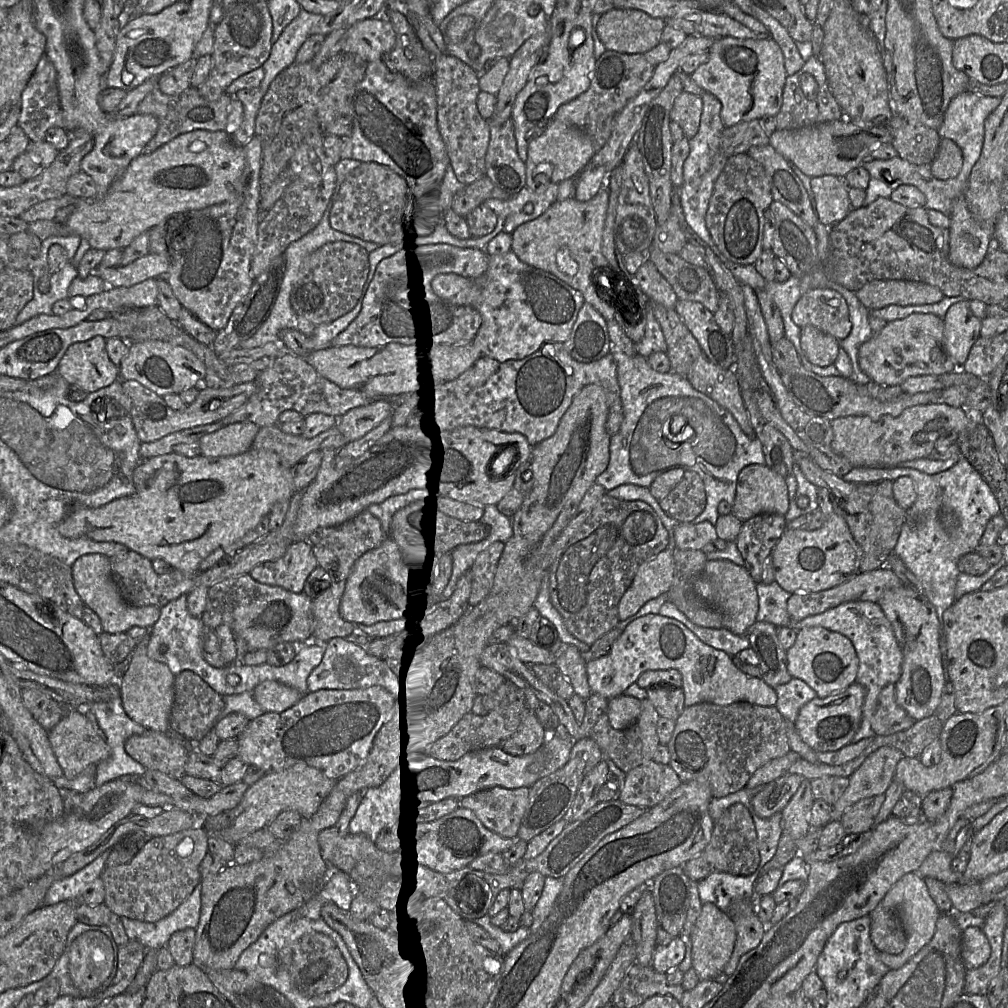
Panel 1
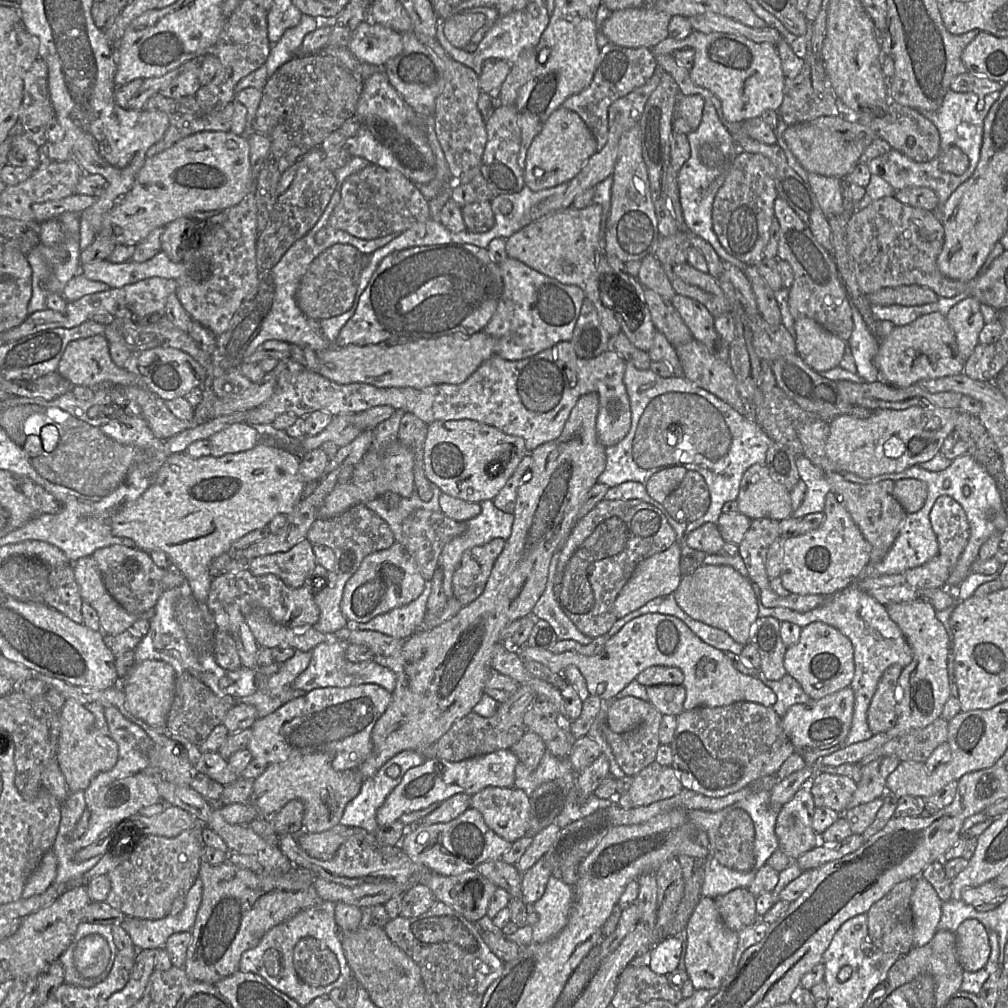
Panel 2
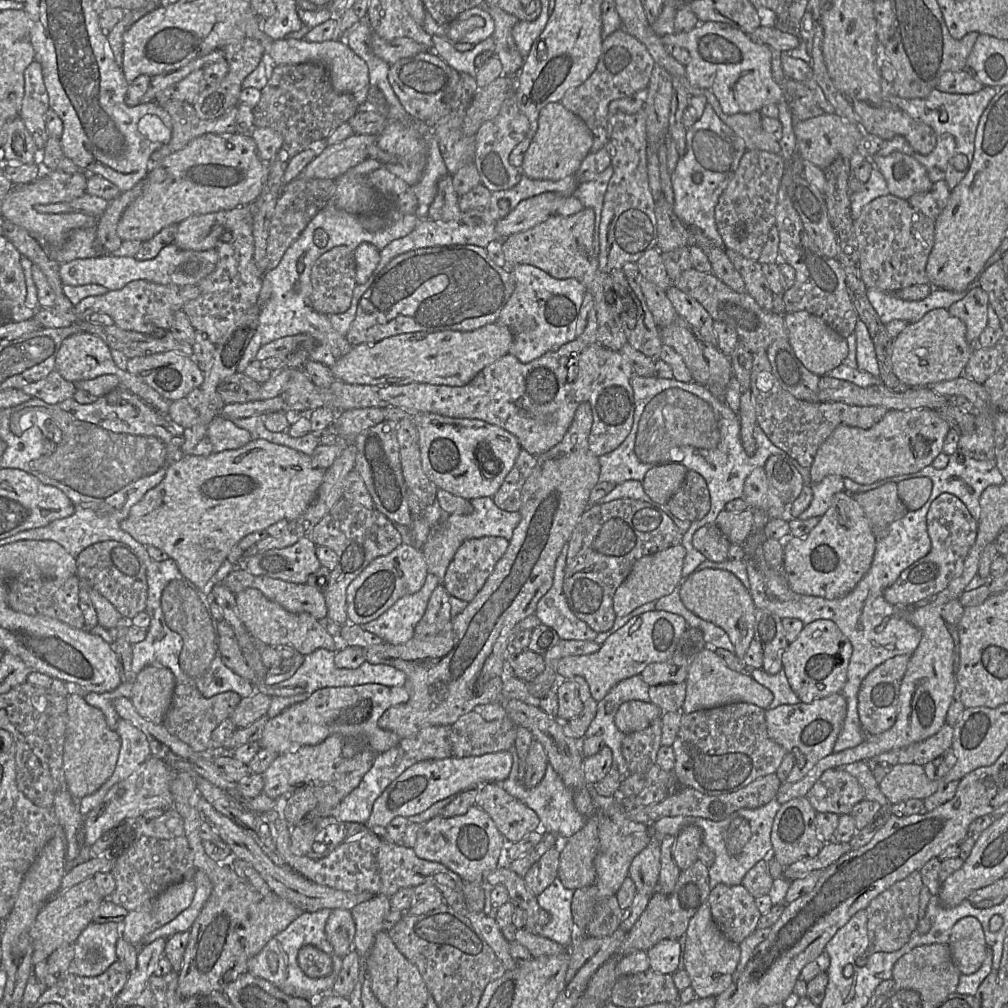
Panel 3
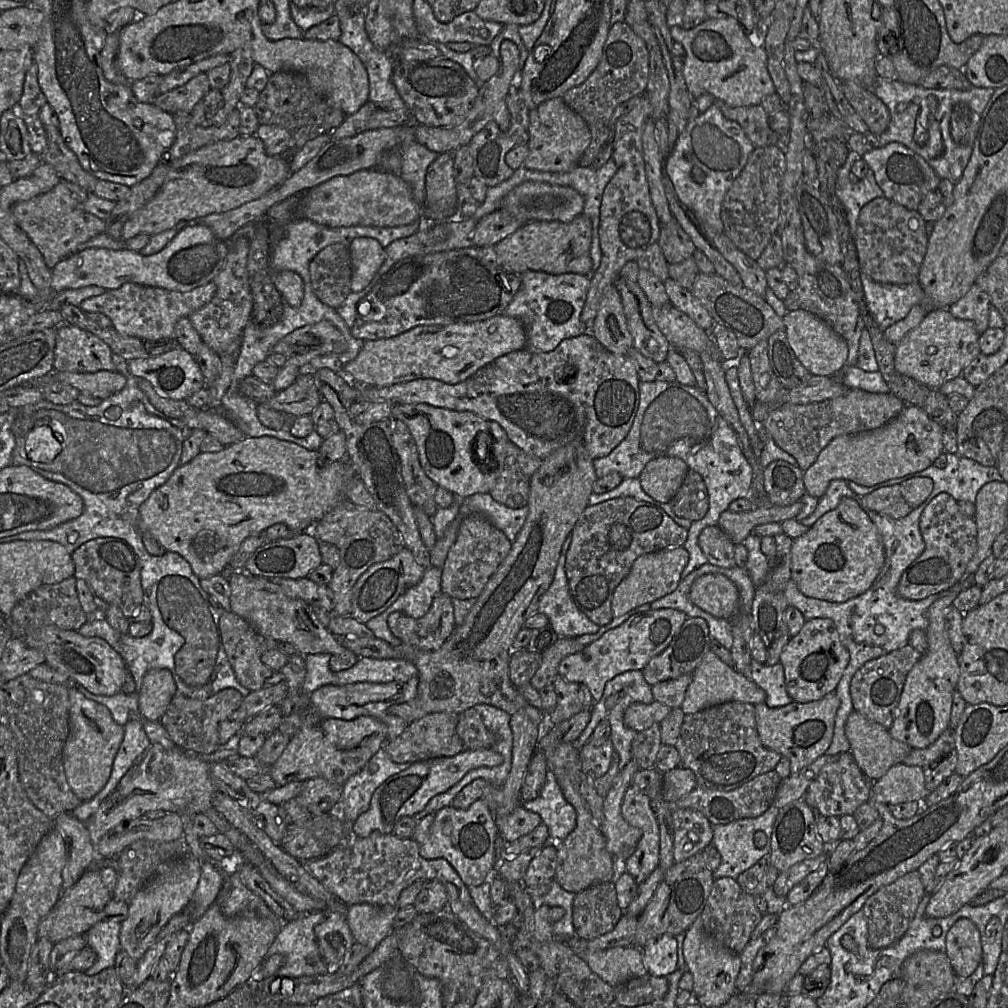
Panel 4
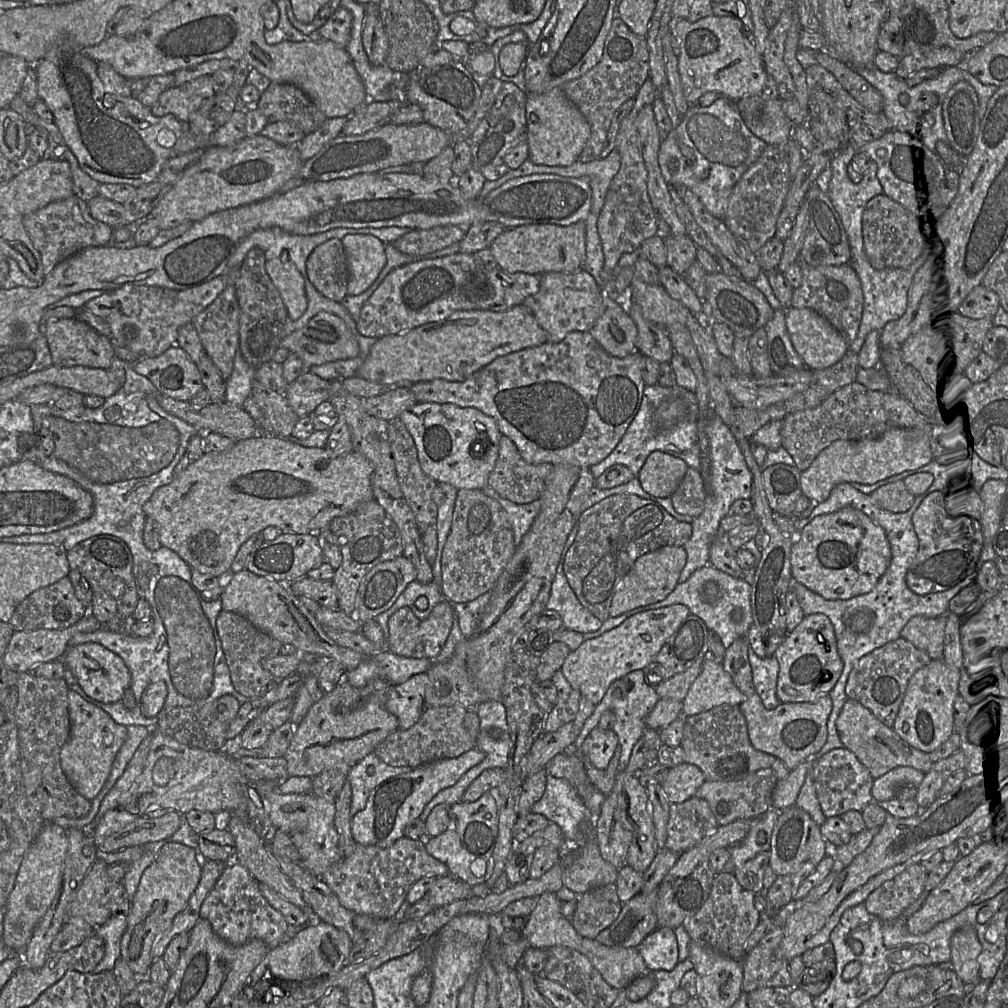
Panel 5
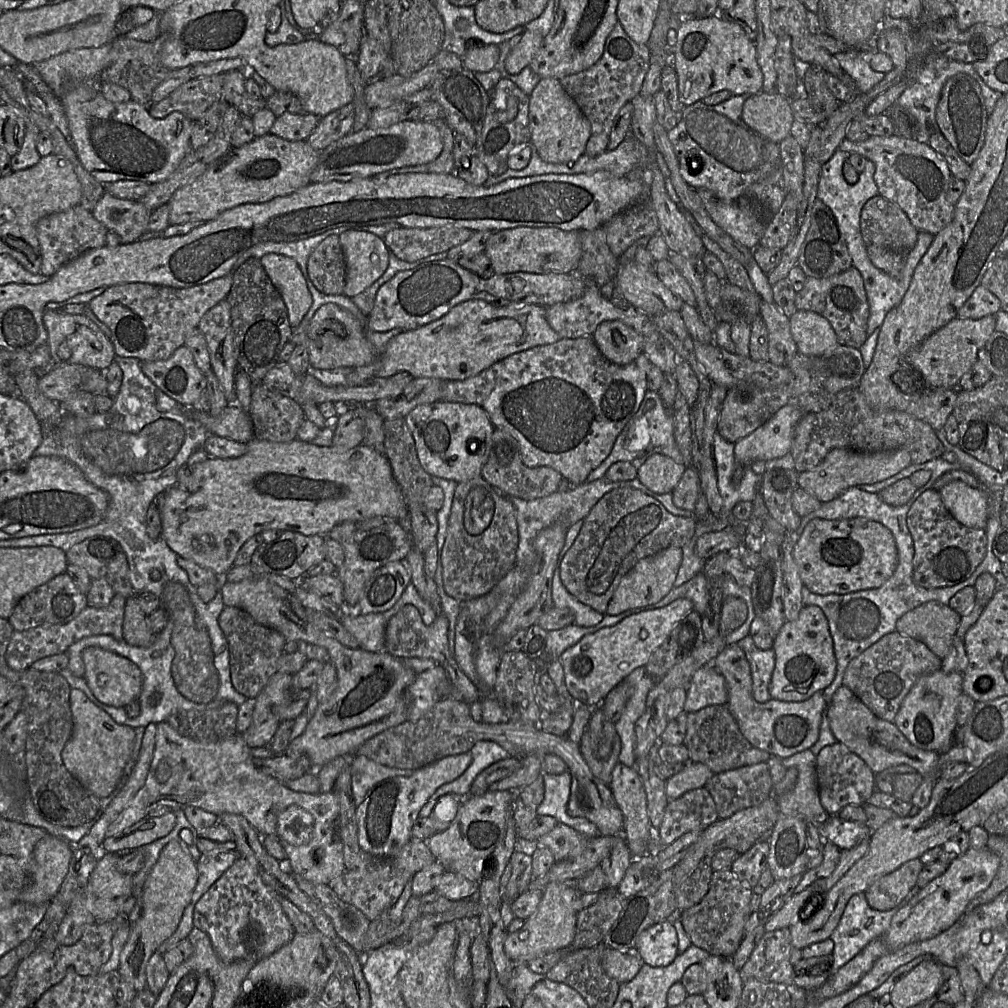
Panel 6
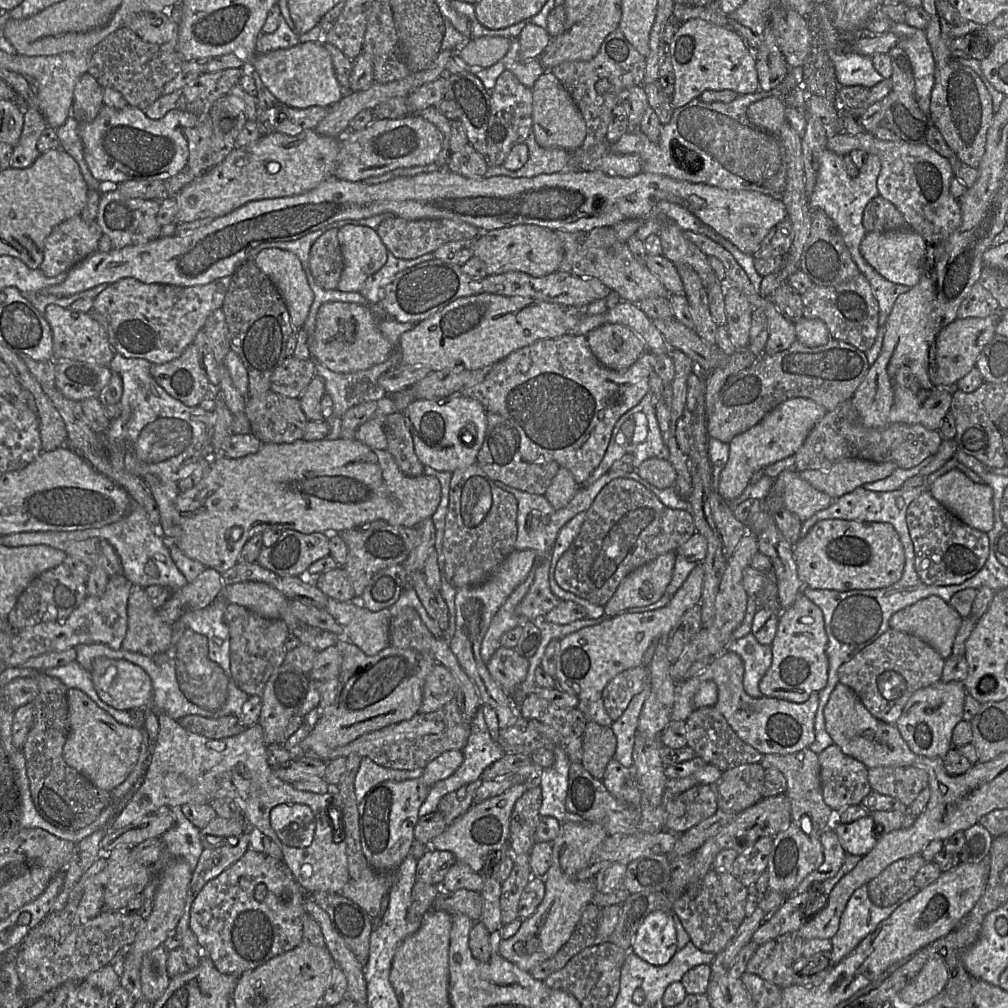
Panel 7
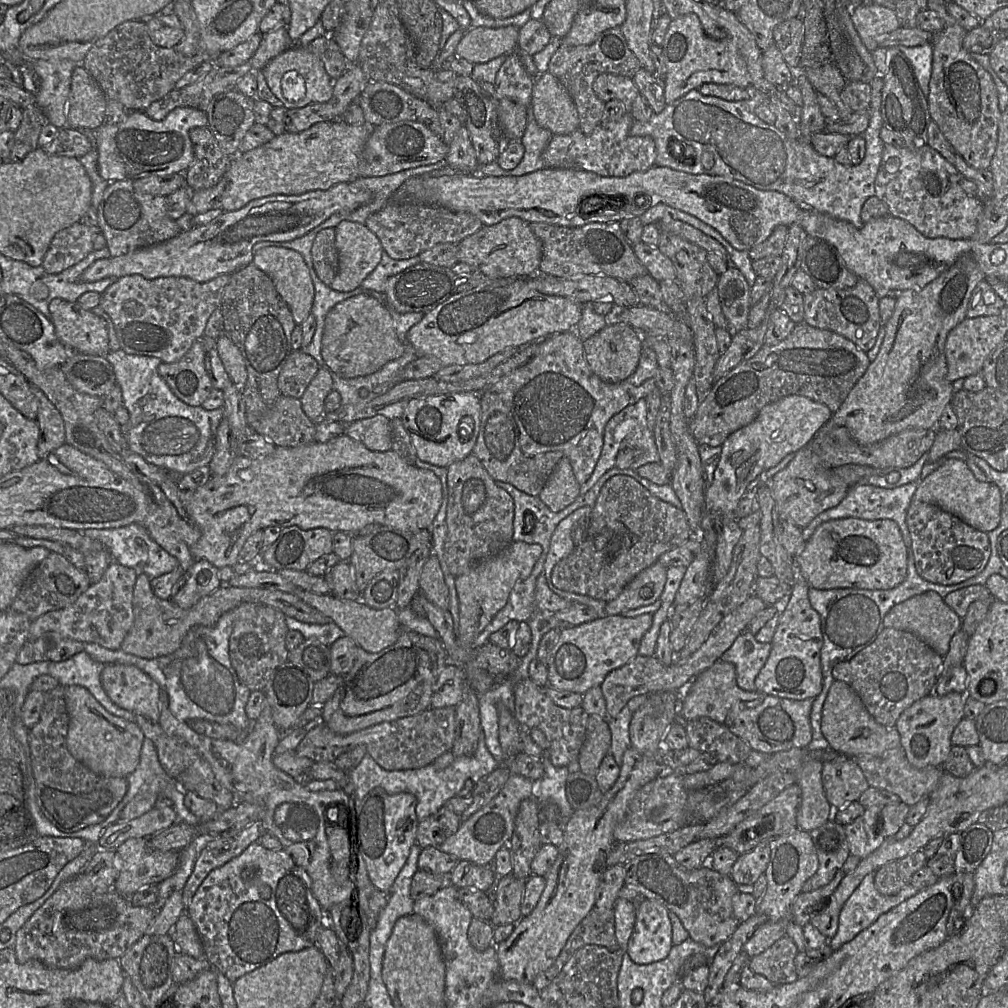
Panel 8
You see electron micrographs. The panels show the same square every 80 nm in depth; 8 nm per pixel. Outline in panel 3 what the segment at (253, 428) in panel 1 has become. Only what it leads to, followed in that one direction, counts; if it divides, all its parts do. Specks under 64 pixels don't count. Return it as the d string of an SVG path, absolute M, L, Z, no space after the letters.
M220 415L209 423L206 436L212 443L213 453L235 450L252 440L247 430L235 426L232 421Z

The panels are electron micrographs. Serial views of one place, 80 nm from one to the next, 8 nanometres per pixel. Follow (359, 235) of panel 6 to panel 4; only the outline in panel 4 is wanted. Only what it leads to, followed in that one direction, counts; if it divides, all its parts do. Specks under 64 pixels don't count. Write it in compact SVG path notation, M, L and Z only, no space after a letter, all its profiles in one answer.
M360 237L353 239L349 246L353 267L351 292L359 292L373 280L385 260L385 250L373 238Z

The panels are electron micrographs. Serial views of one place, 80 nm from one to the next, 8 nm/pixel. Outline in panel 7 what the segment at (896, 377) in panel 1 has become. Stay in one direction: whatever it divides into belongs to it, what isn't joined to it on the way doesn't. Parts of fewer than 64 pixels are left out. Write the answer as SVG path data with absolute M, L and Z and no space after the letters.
M1001 311L994 312L984 318L956 319L938 334L935 342L935 352L930 354L928 367L928 376L934 386L953 387L977 367L980 353L996 335Z

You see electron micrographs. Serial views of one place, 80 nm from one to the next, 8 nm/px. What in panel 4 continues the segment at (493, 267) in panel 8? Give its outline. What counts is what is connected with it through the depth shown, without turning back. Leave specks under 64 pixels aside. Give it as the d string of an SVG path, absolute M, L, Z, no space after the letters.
M580 214L568 223L559 221L531 221L494 245L498 267L514 274L525 271L543 271L548 274L575 273L592 274L590 245L592 240L592 223Z

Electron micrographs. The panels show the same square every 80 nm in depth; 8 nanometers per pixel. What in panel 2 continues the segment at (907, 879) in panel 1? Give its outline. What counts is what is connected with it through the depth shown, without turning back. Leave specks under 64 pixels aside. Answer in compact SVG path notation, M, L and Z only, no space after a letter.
M921 876L916 877L911 896L914 919L913 947L926 945L938 931L941 919L941 900L933 887Z

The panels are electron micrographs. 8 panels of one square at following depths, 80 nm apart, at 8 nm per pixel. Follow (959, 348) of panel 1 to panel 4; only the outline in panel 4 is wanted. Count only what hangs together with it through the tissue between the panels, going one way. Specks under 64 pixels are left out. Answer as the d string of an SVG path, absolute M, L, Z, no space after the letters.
M976 283L956 303L947 309L956 318L974 322L977 332L981 335L989 327L989 295Z

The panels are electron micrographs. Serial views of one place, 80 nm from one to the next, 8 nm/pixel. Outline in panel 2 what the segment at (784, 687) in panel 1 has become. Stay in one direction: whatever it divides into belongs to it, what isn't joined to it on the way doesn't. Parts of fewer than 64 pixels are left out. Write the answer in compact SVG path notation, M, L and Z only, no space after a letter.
M760 672L757 677L776 694L776 702L772 708L780 717L783 717L792 705L812 700L801 685L787 673L779 680L769 680Z

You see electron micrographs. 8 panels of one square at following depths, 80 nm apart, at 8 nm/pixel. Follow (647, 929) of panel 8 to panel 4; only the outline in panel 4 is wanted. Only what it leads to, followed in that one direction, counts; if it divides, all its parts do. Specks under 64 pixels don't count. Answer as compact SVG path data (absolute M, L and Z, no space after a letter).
M663 934L640 948L646 968L655 976L667 976L677 968L677 940L673 935Z

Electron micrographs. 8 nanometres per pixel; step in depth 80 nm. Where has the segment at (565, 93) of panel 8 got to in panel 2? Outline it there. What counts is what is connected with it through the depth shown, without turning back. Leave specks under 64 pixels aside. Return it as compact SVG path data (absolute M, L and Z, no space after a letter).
M559 107L545 121L541 131L528 148L524 183L533 191L569 182L583 168L596 151L596 140L581 117L564 107Z

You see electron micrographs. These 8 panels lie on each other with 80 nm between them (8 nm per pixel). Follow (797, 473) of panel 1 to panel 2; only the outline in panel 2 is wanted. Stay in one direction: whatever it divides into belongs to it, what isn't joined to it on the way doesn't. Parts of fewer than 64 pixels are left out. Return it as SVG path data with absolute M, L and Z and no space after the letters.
M805 456L795 460L800 479L806 484L806 493L799 508L793 511L791 517L801 519L804 516L823 512L826 495L831 487L826 479L826 472L813 465Z

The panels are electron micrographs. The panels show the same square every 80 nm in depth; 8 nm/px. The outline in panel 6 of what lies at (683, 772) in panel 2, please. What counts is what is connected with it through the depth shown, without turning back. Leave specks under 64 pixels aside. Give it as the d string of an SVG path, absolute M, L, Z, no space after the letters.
M725 704L710 705L687 713L683 745L689 751L691 762L700 762L707 765L714 774L767 762L772 756L768 752L758 749L749 743L741 733L735 718Z

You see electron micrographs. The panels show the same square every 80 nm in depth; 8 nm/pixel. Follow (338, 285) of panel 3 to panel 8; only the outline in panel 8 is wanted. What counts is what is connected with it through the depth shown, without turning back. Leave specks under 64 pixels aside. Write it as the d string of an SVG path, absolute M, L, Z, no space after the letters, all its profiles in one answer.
M335 229L321 230L311 248L312 265L317 277L330 286L339 268L338 251L335 244Z

